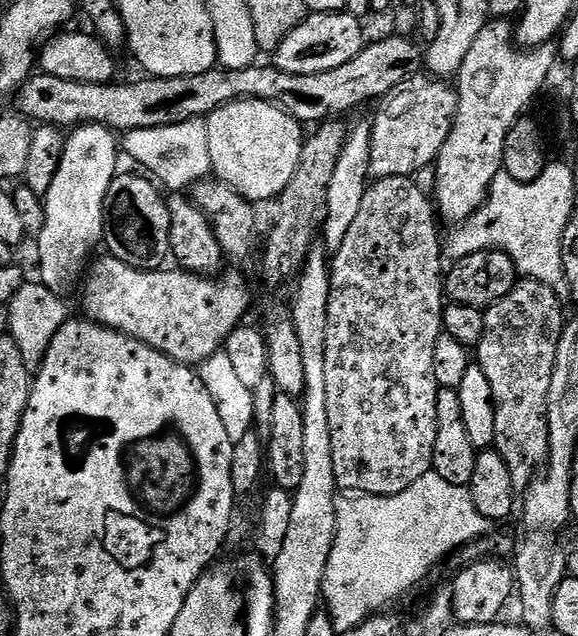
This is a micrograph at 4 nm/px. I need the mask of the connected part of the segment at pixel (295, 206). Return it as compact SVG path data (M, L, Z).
M329 120L319 125L315 129L317 130L315 134L312 135L311 133L303 144L302 156L299 158L299 166L295 170L290 184L286 186L277 199L258 201L254 204L257 210L257 217L263 221L264 219L269 220L273 226L268 232L268 242L264 252L264 264L262 266L265 274L264 280L272 288L278 288L284 282L288 280L290 282L299 275L304 267L304 263L307 261L308 255L313 249L314 243L312 242L314 236L316 234L317 237L318 229L323 227L326 220L326 195L329 192L328 186L334 174L334 164L338 162L338 156L341 155L341 146L346 136L345 127L342 128L340 124Z

